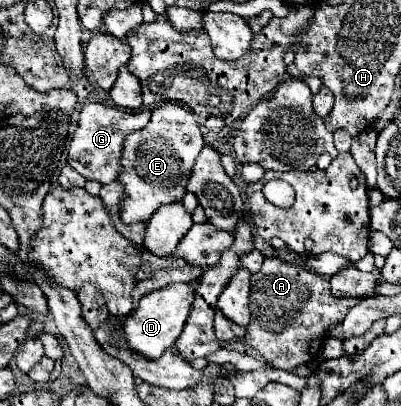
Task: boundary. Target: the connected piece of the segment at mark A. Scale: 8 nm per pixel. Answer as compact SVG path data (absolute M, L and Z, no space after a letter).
M264 258L260 272L252 274L250 282L252 320L246 326L244 342L274 368L288 372L294 372L298 364L316 360L324 342L324 328L328 328L328 324L338 324L348 314L348 308L358 304L358 298L332 298L326 278L300 264L278 258Z

